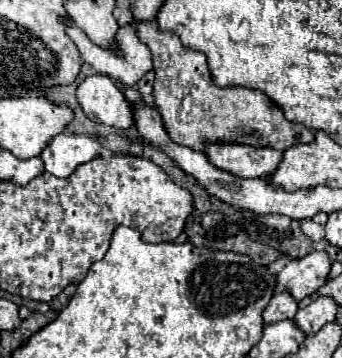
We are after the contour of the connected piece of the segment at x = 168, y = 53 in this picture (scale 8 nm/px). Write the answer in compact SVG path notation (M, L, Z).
M157 20L141 22L137 26L137 32L141 36L141 42L145 42L153 54L155 108L163 118L163 128L175 144L203 152L207 142L225 140L253 146L271 146L283 152L293 144L313 140L311 130L307 130L303 124L289 122L263 92L235 86L215 86L205 54L183 48L175 32L161 32L157 28Z

